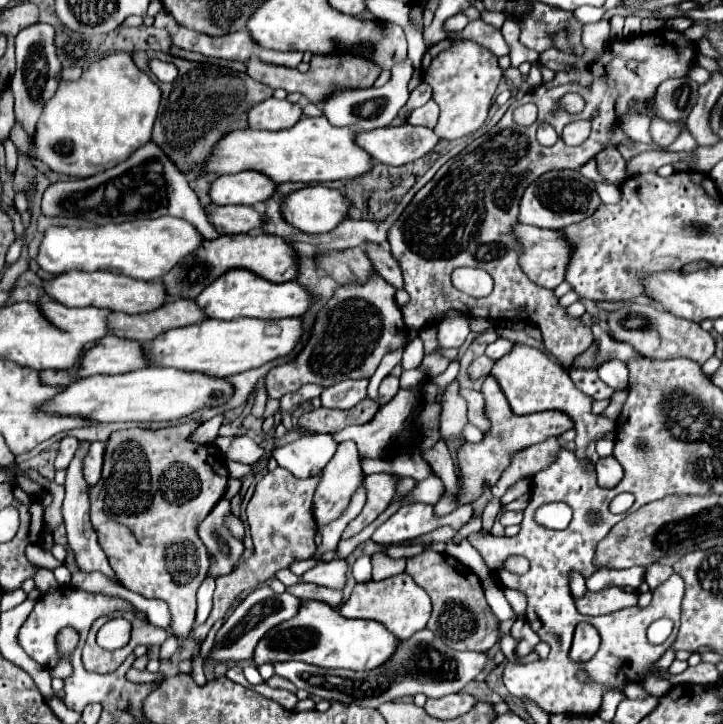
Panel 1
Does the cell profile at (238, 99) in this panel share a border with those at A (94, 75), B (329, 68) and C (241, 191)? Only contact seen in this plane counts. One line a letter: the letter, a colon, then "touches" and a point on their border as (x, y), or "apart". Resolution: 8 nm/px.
A: touches (157, 110)
B: touches (258, 81)
C: apart

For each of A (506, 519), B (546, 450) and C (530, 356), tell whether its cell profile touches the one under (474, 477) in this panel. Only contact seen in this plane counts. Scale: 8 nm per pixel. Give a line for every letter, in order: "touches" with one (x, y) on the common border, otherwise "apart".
A: apart
B: touches (522, 450)
C: touches (508, 400)

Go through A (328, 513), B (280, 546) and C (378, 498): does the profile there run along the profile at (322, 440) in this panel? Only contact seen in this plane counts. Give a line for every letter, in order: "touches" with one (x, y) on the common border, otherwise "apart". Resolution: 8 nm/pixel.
A: touches (329, 460)
B: touches (294, 475)
C: apart

